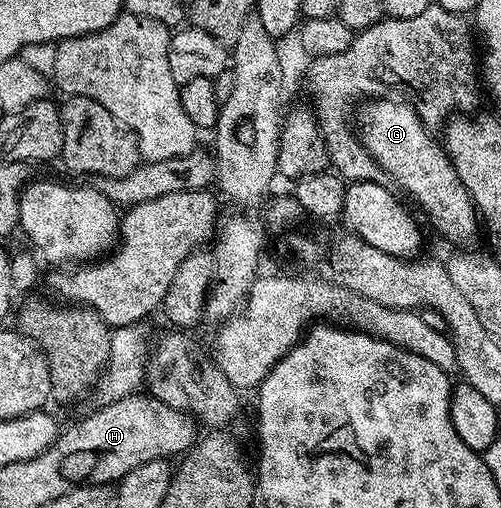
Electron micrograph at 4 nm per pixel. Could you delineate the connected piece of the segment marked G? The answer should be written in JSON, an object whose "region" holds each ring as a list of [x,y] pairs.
{"region":[[[399,99],[372,100],[362,105],[355,120],[358,139],[378,162],[381,173],[389,172],[421,204],[433,226],[446,239],[453,240],[456,246],[467,245],[464,243],[474,239],[476,231],[482,228],[476,203],[466,186],[462,186],[462,178],[458,178],[443,143],[428,133],[429,125],[420,121],[415,107],[407,99]]]}

